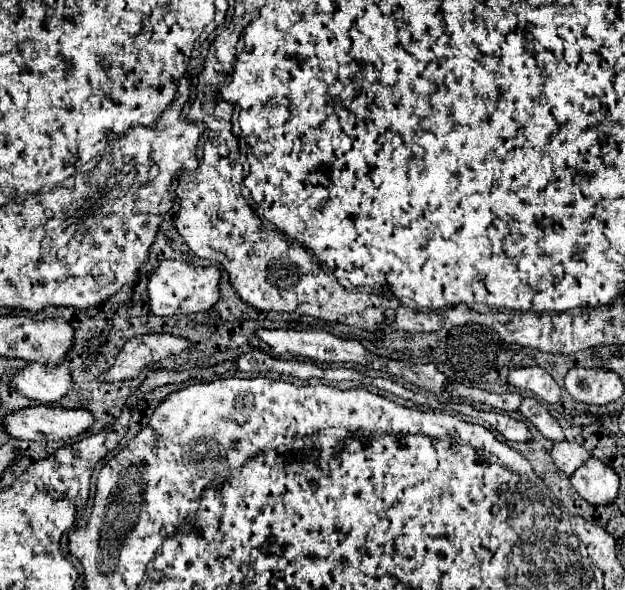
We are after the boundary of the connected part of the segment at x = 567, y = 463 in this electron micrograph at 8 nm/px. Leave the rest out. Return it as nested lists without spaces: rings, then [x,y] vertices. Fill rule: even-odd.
[[[555,442],[553,448],[551,448],[551,456],[553,456],[553,462],[567,474],[571,476],[587,458],[589,458],[589,452],[585,452],[585,448],[581,448],[579,444],[573,444],[573,442]]]

